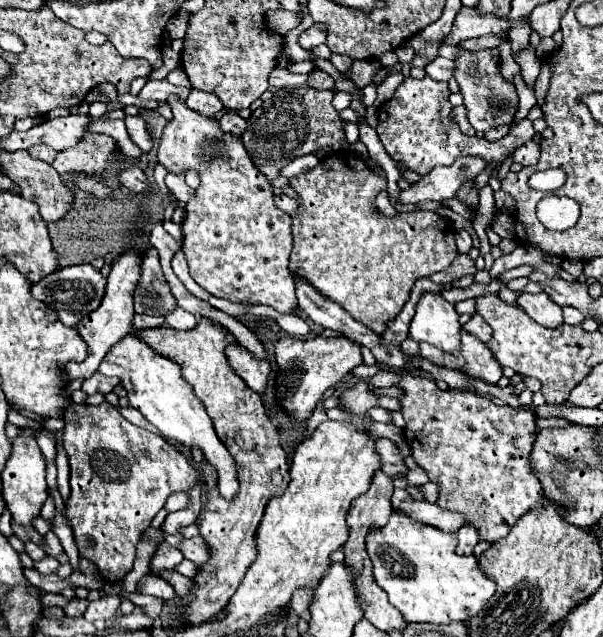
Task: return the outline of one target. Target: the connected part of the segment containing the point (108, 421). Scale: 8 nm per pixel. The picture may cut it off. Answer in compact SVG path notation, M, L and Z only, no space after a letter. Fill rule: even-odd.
M114 391L106 395L106 401L96 407L70 403L68 411L64 413L62 443L66 449L68 461L70 461L70 489L72 489L66 505L68 505L68 519L72 523L74 539L76 539L80 555L90 559L98 567L102 579L106 579L110 583L118 583L118 581L122 581L124 575L128 575L132 571L138 539L150 527L158 509L164 507L168 495L172 495L176 491L190 491L196 485L196 471L190 465L190 461L174 445L166 443L160 437L162 433L156 427L152 427L138 409L120 407L119 396Z

